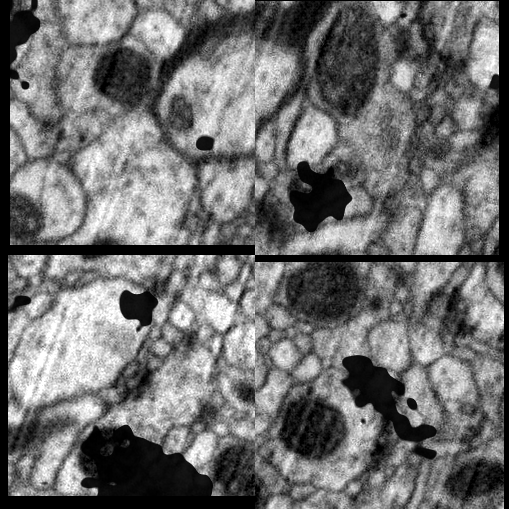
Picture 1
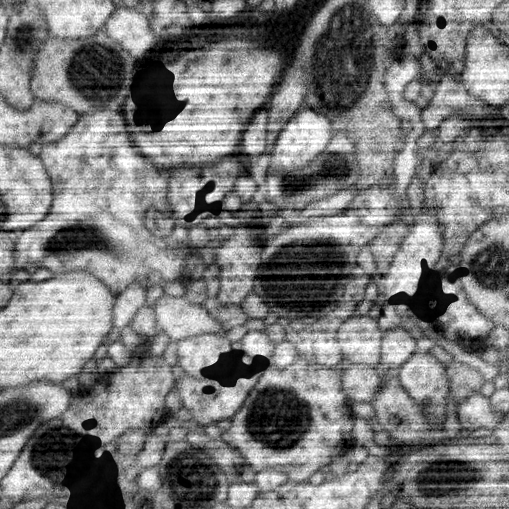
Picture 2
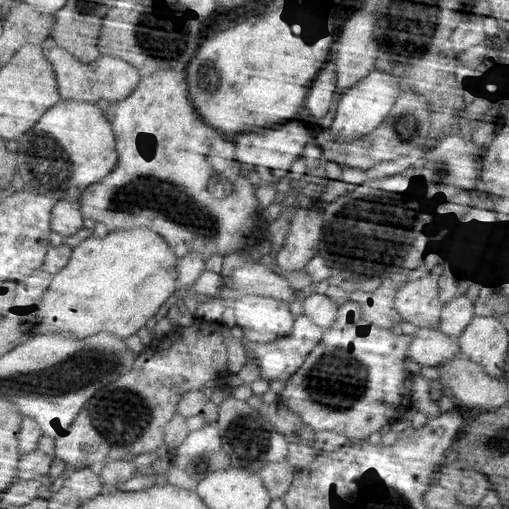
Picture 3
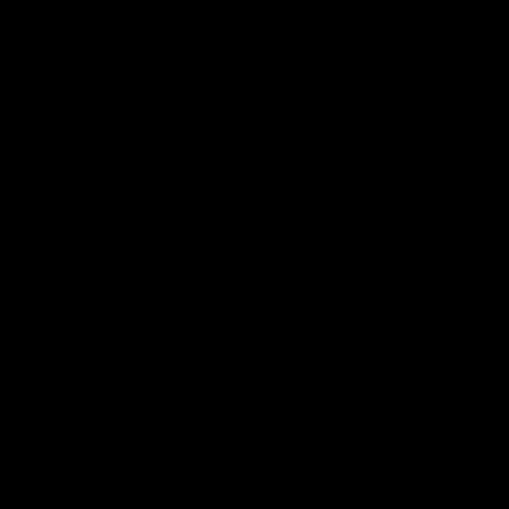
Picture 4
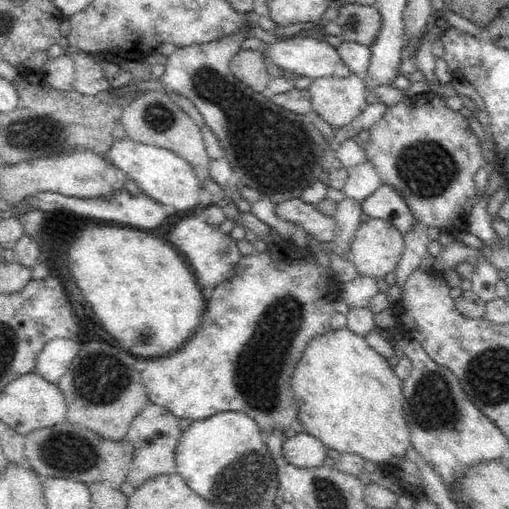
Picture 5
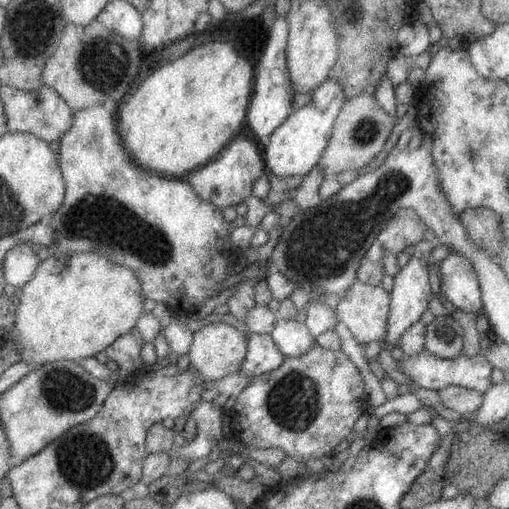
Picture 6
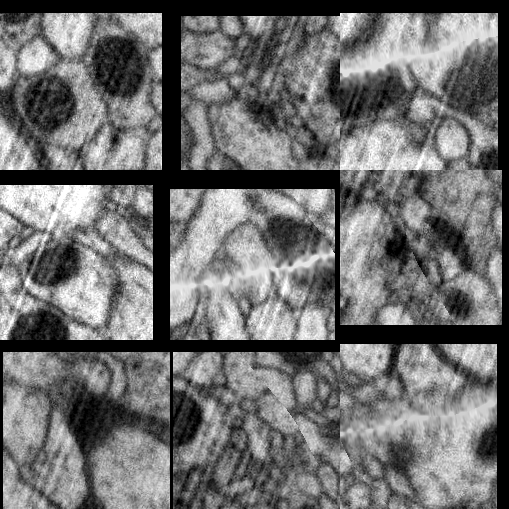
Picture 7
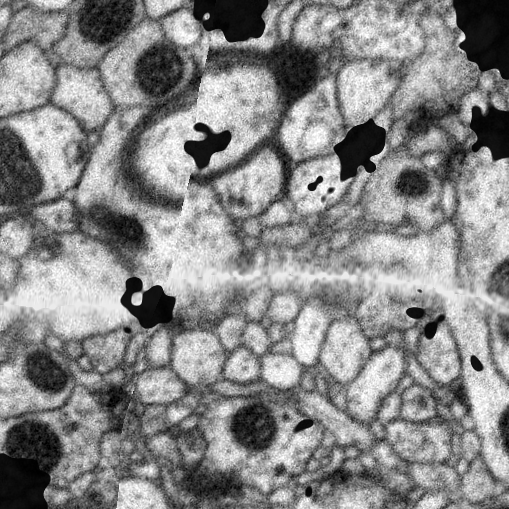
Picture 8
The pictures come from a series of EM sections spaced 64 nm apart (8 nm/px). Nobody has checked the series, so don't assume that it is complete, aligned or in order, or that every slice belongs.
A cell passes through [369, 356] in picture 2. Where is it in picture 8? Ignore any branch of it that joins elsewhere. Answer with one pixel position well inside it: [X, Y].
[345, 350]

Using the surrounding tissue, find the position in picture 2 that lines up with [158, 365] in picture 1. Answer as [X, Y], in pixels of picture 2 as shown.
[114, 367]

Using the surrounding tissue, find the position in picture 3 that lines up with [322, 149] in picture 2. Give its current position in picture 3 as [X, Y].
[384, 113]

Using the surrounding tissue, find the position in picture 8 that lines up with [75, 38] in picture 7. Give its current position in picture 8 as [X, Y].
[151, 0]

